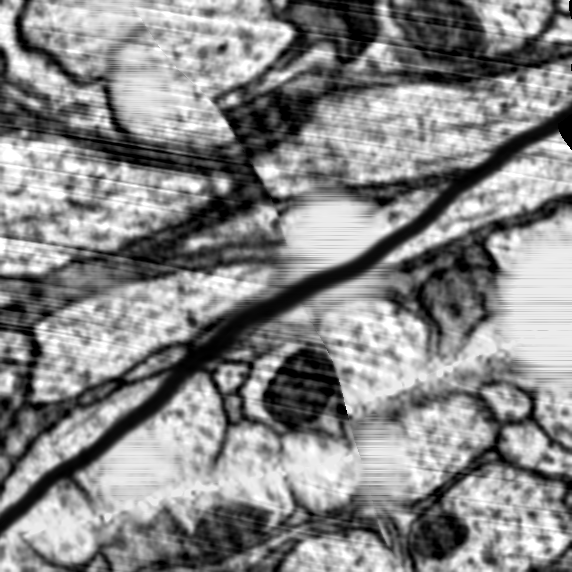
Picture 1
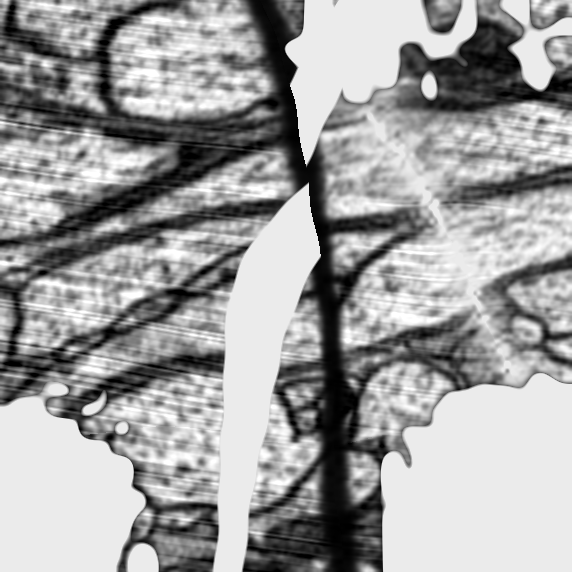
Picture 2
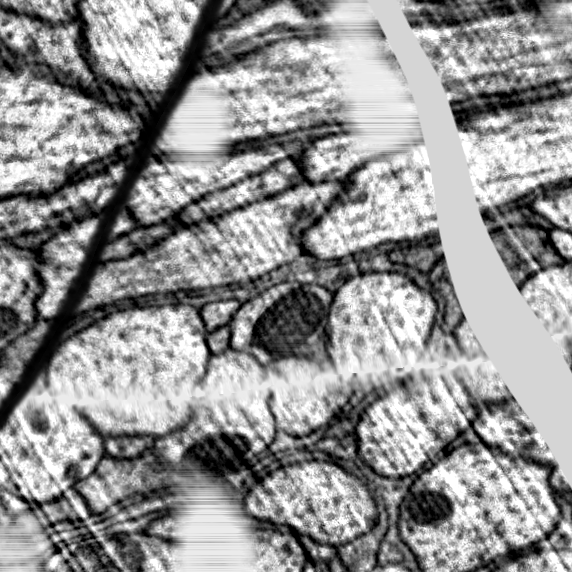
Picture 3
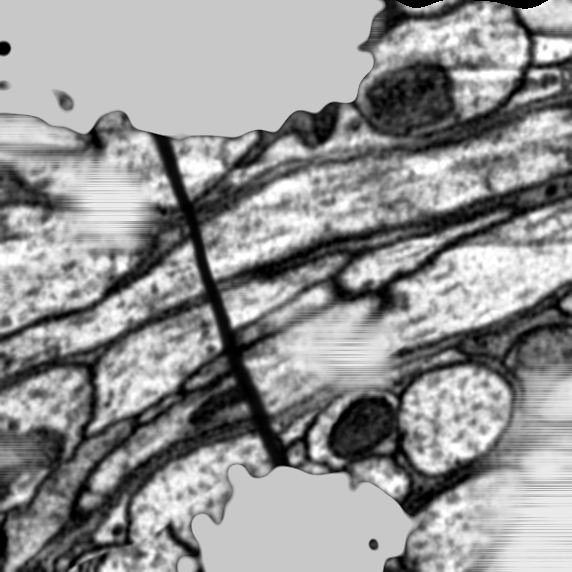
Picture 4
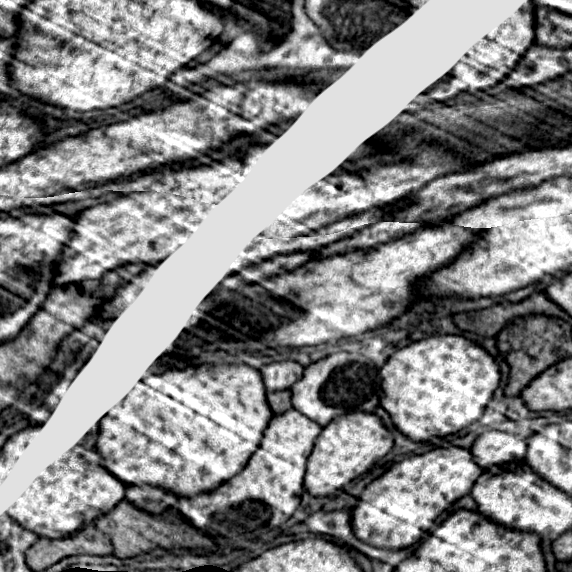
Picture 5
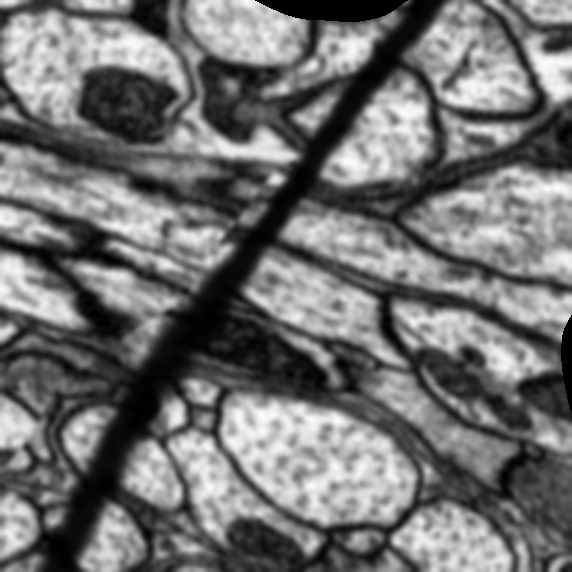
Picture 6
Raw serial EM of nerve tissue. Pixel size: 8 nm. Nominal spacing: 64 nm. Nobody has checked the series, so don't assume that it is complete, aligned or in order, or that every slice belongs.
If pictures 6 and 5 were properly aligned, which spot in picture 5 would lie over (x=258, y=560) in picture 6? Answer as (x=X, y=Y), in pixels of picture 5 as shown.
(x=249, y=533)

